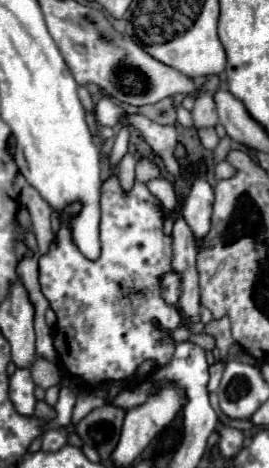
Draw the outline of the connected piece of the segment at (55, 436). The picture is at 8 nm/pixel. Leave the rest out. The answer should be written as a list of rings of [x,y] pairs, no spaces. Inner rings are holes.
[[[47,430],[43,434],[41,450],[45,450],[45,452],[57,452],[65,444],[67,444],[67,432],[63,432],[63,430]]]

